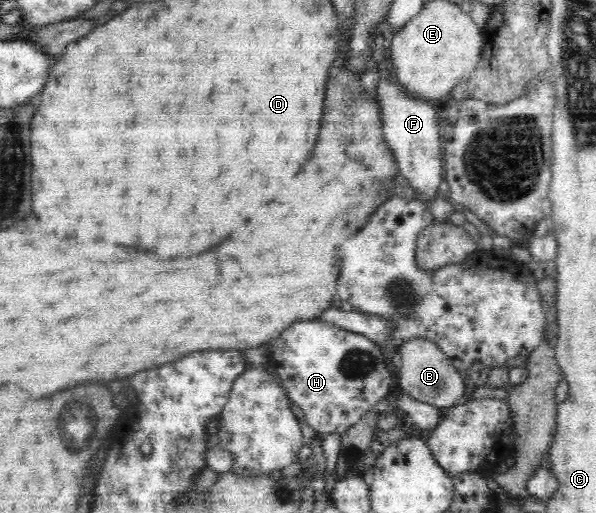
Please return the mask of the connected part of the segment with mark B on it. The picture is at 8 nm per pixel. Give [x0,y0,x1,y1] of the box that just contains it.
[398,338,465,411]

